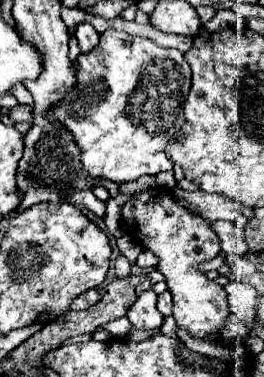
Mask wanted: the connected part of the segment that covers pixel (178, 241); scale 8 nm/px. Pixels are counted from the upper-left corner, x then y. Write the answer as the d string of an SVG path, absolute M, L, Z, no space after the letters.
M159 186L135 192L123 204L121 214L125 232L137 238L159 258L157 268L167 278L167 286L173 296L173 318L177 326L189 330L193 336L215 338L219 328L225 324L225 318L229 316L229 302L225 290L199 270L199 264L215 258L221 252L219 238L211 230L211 222L181 206L167 188Z

